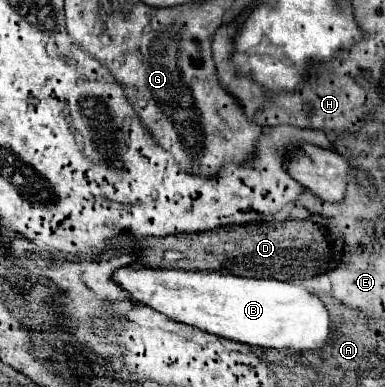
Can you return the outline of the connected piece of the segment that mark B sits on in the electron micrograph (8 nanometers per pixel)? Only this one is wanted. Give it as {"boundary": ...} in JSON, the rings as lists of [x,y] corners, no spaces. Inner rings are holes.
{"boundary":[[[120,267],[114,279],[142,305],[148,305],[172,321],[232,341],[274,349],[322,349],[330,337],[330,313],[322,299],[296,283],[242,279],[216,271],[174,271]]]}

